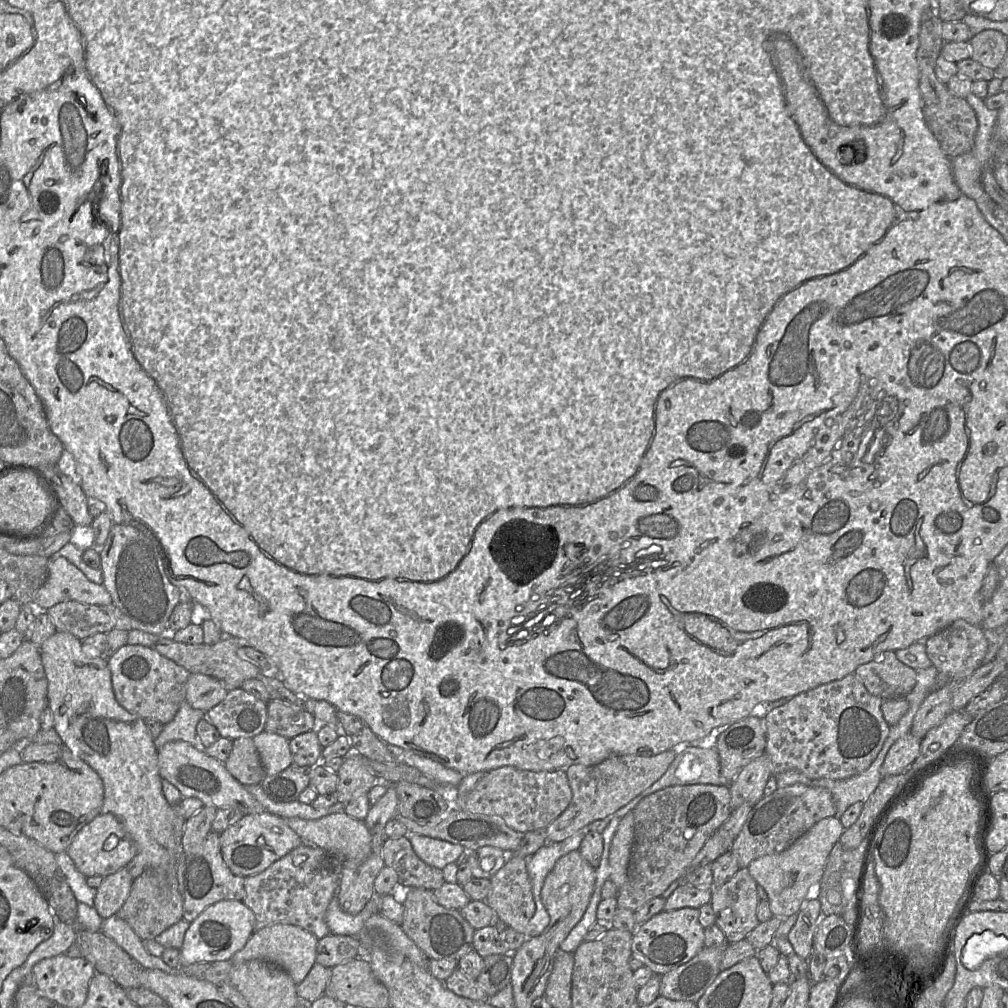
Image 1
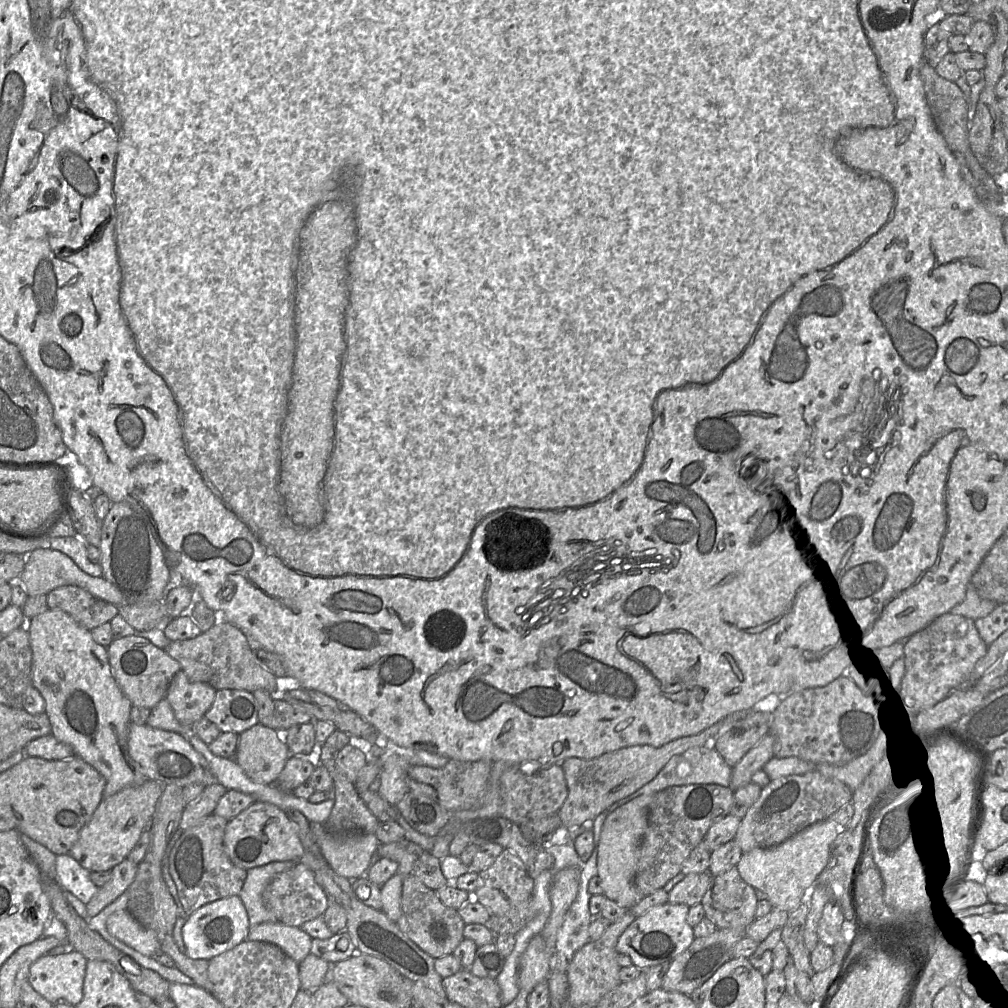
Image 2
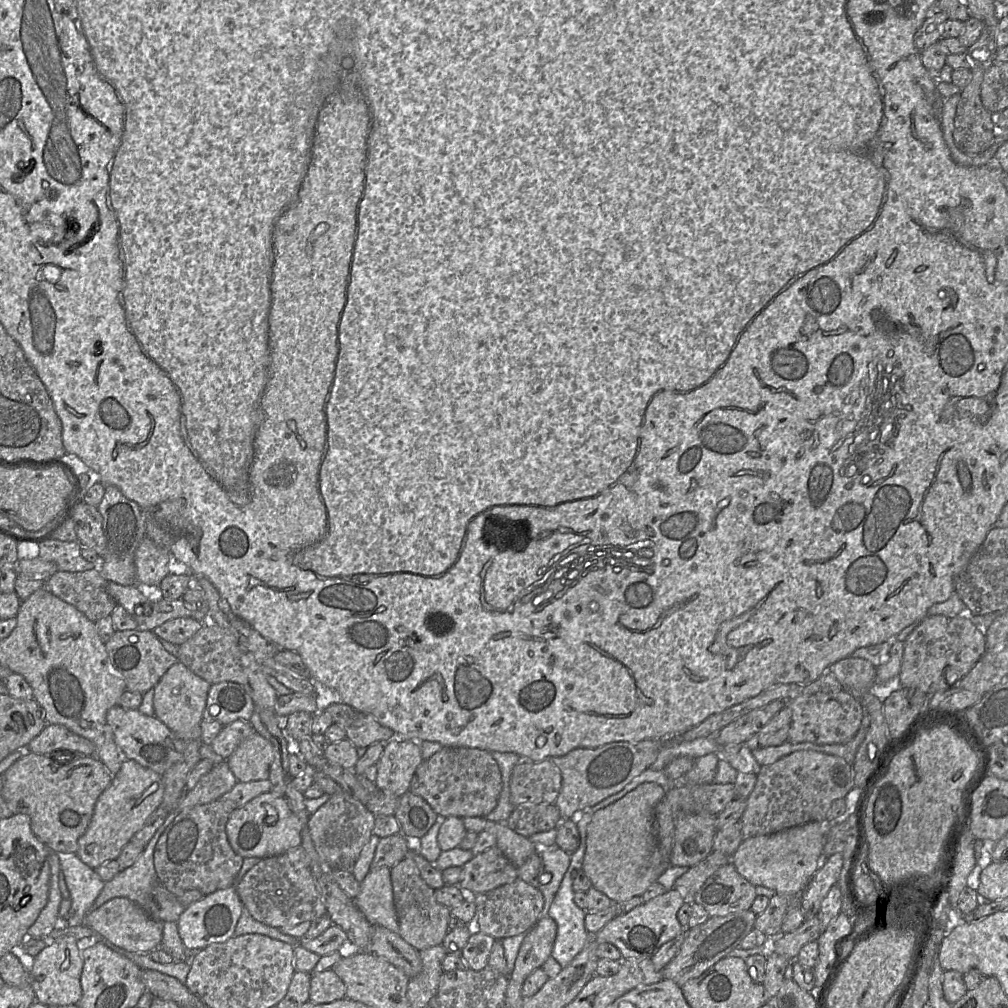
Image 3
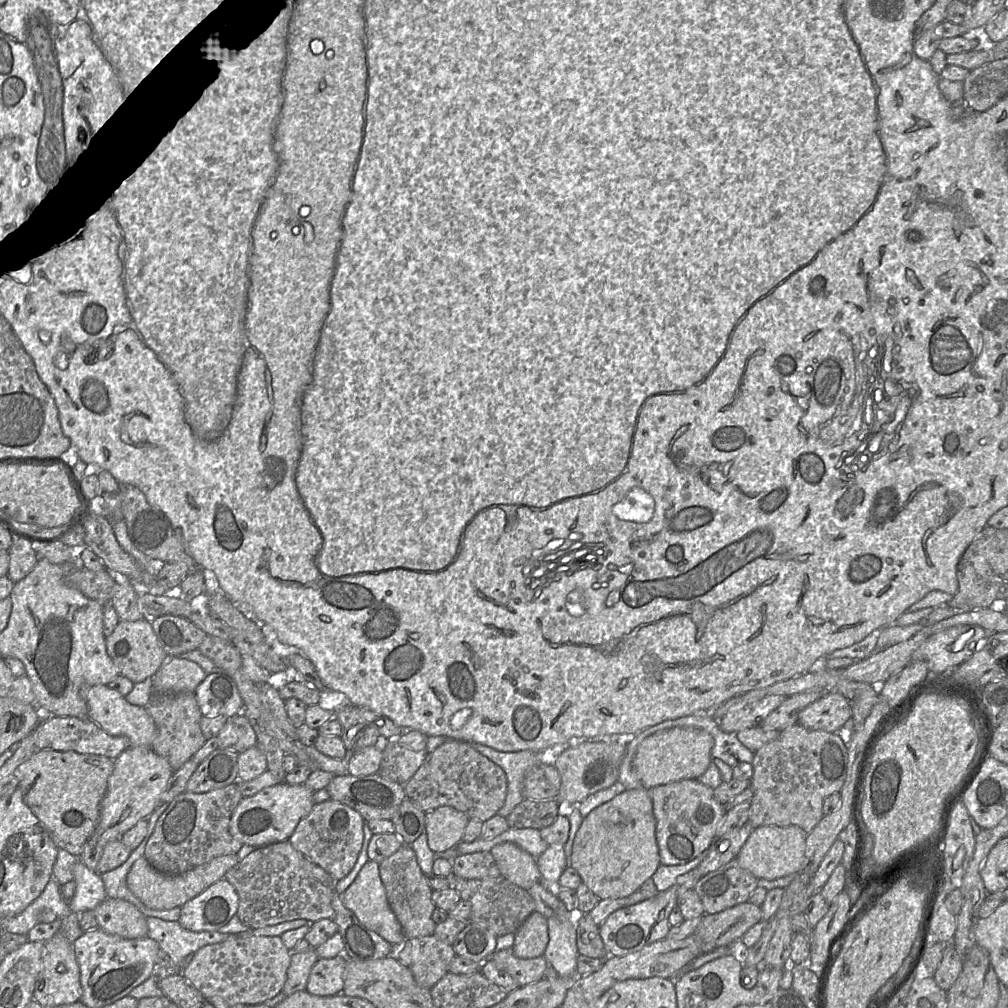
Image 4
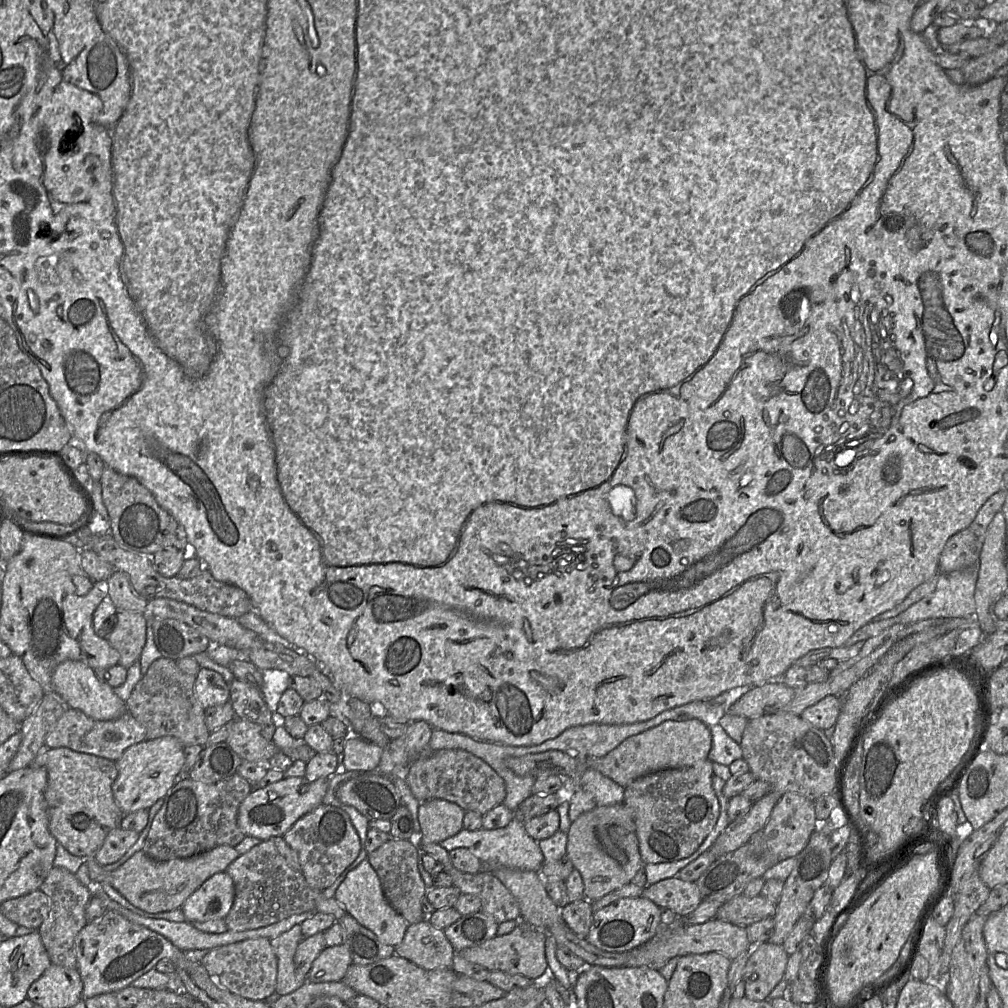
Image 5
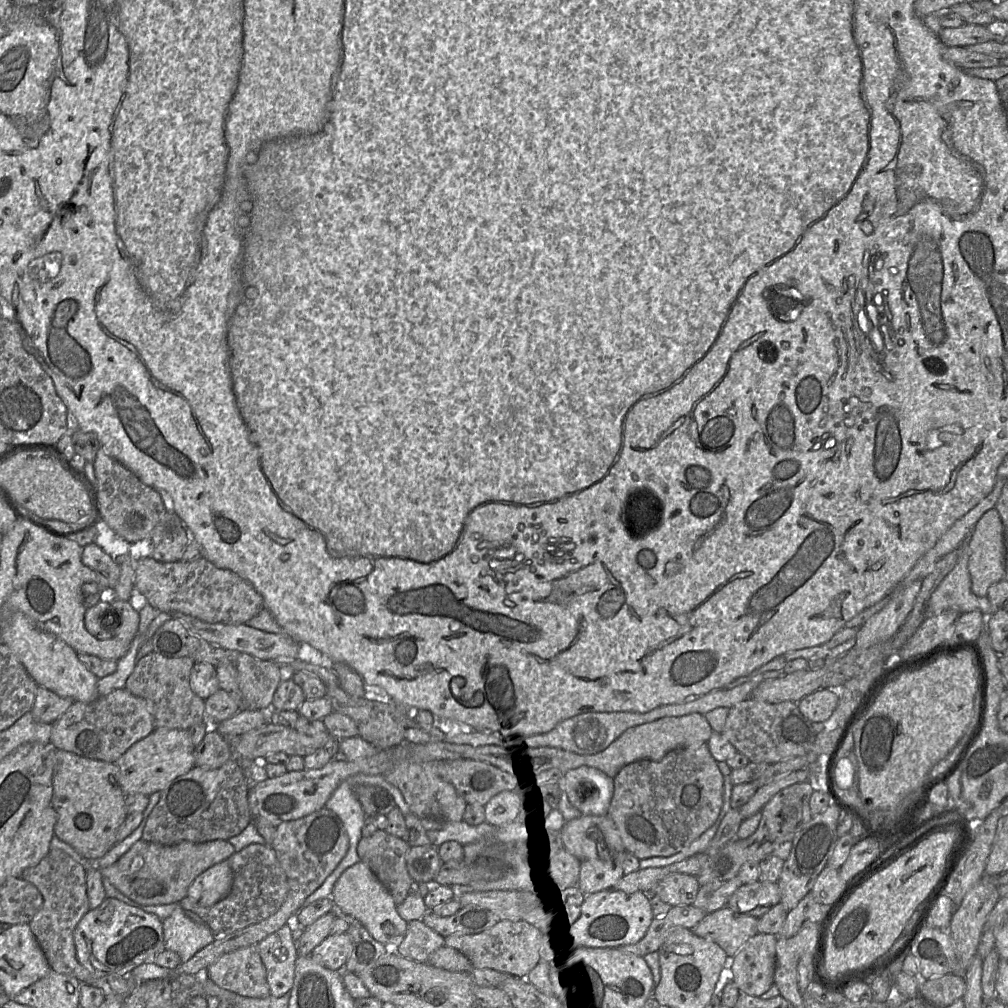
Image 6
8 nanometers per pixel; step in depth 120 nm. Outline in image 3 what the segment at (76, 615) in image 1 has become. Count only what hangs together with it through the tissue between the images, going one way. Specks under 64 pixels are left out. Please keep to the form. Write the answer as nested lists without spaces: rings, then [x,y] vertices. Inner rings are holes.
[[[97,567],[83,572],[58,571],[44,588],[96,623],[111,615],[118,605],[107,591],[108,583]]]

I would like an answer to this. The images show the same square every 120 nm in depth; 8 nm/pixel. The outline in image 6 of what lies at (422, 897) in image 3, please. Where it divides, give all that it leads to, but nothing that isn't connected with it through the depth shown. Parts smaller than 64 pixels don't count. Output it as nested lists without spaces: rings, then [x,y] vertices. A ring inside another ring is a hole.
[[[377,829],[371,836],[362,837],[357,846],[360,861],[365,863],[377,876],[391,894],[396,905],[401,904],[416,885],[406,867],[406,854],[410,847],[406,840],[381,829]]]

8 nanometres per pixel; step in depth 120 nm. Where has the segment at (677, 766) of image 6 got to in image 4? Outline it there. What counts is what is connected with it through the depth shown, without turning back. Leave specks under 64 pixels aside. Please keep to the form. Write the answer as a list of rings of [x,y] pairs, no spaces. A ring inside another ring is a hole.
[[[681,780],[648,789],[656,819],[656,841],[661,865],[681,865],[710,847],[725,807],[714,797],[713,789],[698,780]]]

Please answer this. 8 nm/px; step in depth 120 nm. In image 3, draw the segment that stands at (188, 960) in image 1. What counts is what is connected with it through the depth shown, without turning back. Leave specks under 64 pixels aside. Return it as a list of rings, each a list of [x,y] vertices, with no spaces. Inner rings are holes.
[[[235,886],[203,896],[185,908],[177,921],[178,931],[188,950],[202,950],[213,943],[223,943],[234,936],[243,904]]]

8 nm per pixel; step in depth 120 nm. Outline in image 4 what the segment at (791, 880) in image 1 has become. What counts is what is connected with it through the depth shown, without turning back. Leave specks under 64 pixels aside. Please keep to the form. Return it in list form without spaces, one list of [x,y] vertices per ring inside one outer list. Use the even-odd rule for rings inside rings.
[[[763,826],[754,829],[736,859],[757,879],[775,880],[803,870],[807,833],[799,826]]]

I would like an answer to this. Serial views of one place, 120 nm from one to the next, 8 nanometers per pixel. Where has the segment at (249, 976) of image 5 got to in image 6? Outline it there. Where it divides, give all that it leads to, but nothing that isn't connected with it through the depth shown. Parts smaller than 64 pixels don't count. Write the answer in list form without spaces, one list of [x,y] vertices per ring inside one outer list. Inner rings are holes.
[[[256,945],[223,955],[207,968],[208,977],[219,987],[251,998],[270,995],[266,968]]]

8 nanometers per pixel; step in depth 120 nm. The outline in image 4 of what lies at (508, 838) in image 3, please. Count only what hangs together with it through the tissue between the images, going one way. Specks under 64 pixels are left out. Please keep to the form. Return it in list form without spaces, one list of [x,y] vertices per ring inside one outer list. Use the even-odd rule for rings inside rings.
[[[504,842],[491,849],[491,854],[500,871],[500,876],[517,886],[529,890],[542,881],[537,860],[518,845]]]

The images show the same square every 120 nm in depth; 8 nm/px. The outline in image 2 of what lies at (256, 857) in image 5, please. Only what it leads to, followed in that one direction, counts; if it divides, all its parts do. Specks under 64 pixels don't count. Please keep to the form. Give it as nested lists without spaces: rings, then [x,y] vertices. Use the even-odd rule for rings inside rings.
[[[301,861],[290,870],[276,875],[265,886],[262,898],[280,923],[293,927],[301,927],[304,922],[322,916],[329,907],[329,897],[315,880],[312,870]]]

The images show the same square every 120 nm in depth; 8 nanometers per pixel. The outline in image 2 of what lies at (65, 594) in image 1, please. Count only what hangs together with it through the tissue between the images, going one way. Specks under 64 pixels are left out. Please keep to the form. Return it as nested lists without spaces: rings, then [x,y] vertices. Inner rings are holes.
[[[39,548],[25,556],[25,564],[19,580],[22,582],[24,591],[28,596],[47,595],[52,590],[61,587],[74,585],[85,589],[94,597],[111,603],[117,608],[125,605],[121,591],[112,583],[101,577],[93,577],[82,571],[75,562],[66,554],[49,548]]]

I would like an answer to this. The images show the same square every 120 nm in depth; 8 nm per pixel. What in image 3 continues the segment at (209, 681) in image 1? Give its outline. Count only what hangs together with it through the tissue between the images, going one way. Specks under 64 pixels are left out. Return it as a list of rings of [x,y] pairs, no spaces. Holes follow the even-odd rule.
[[[183,663],[172,665],[154,686],[153,707],[155,716],[161,720],[173,734],[183,740],[201,740],[200,724],[206,707],[211,684],[189,670]]]

